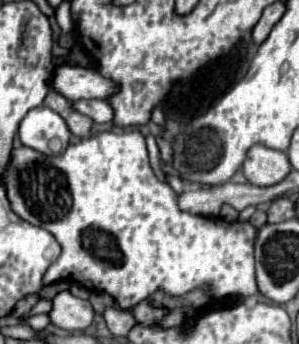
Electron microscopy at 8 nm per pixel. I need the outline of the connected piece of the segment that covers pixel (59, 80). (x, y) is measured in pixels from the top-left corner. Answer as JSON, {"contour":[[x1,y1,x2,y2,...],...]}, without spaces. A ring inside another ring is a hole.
{"contour":[[74,65,58,67,54,71,50,87,68,97,70,101,108,99,120,89,112,79,102,77,96,69,84,69]]}

